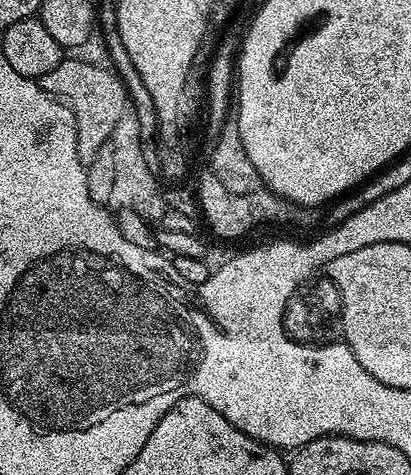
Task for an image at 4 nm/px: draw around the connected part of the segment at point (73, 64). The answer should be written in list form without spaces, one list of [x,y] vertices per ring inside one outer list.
[[[63,59],[48,75],[37,78],[37,83],[53,97],[66,102],[66,106],[74,113],[78,124],[78,158],[88,166],[96,159],[96,151],[109,142],[113,127],[119,120],[123,108],[128,102],[128,94],[121,77],[113,68],[93,65],[90,61],[70,61]]]

